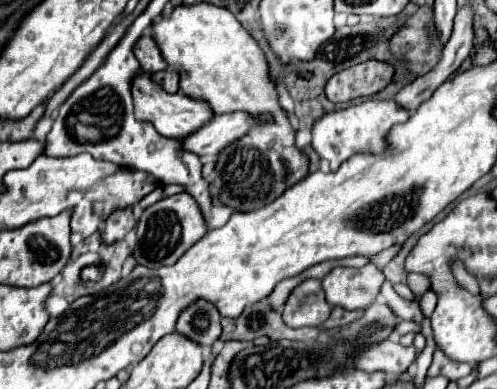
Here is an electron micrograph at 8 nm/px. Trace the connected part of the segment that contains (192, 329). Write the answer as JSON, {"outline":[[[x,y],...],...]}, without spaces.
{"outline":[[[199,298],[179,314],[177,330],[199,344],[213,346],[221,334],[221,314],[209,300]]]}

